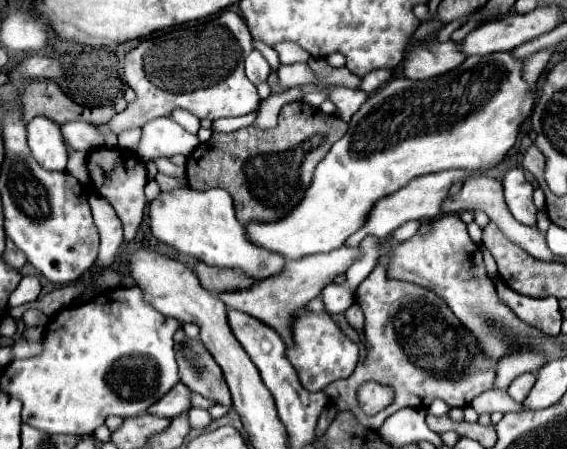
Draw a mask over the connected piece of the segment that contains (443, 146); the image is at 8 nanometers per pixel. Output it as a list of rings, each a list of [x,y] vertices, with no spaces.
[[[511,53],[473,55],[461,67],[431,81],[395,77],[379,91],[371,93],[361,109],[351,117],[347,135],[339,139],[331,147],[331,153],[327,153],[327,157],[317,165],[311,189],[307,189],[299,209],[293,209],[283,217],[283,221],[273,221],[271,225],[247,225],[249,239],[259,247],[285,255],[287,259],[339,249],[349,235],[365,225],[369,211],[381,197],[399,191],[411,179],[445,169],[489,169],[499,163],[515,145],[523,121],[533,111],[533,97],[537,97],[535,87],[523,79],[523,59],[517,59]]]

